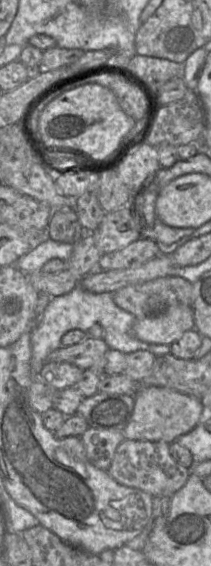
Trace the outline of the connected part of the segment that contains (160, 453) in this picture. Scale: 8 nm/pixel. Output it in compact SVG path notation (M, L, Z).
M125 439L116 449L108 473L118 483L142 490L153 497L173 496L188 480L190 470L171 455L166 442Z

